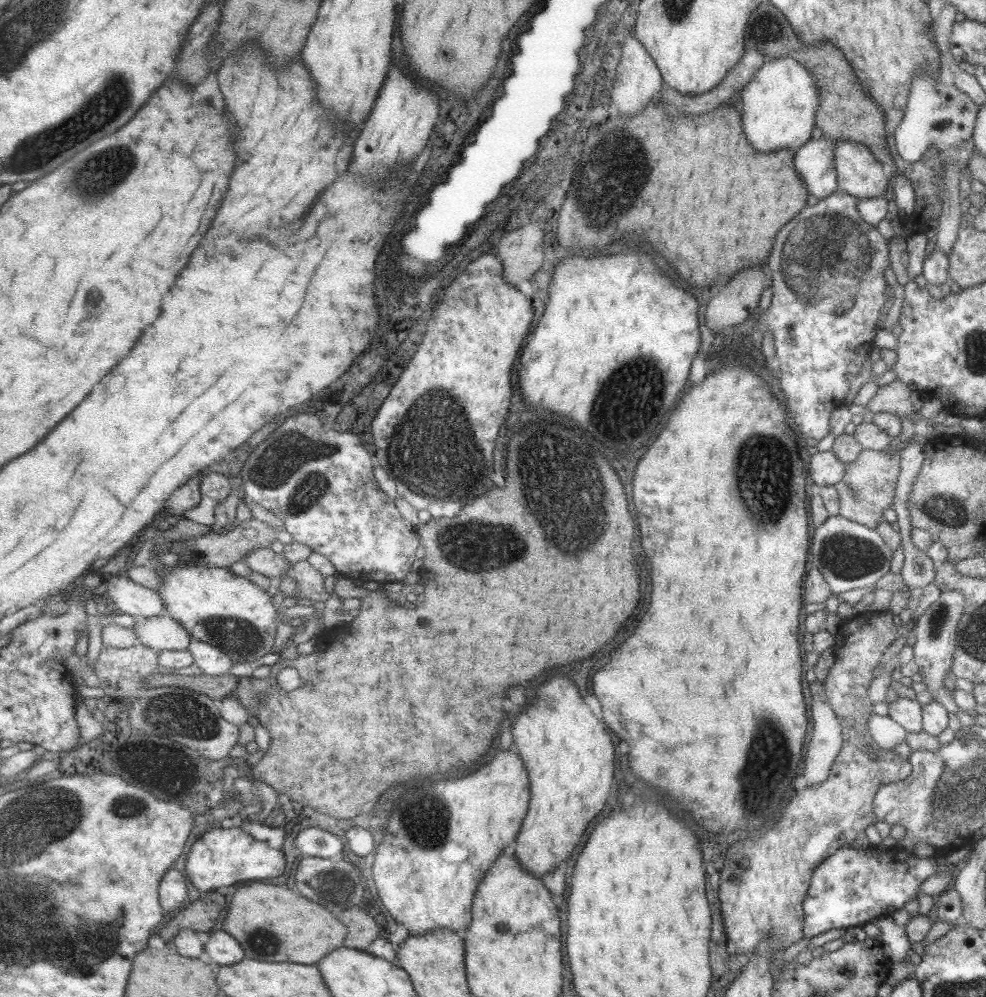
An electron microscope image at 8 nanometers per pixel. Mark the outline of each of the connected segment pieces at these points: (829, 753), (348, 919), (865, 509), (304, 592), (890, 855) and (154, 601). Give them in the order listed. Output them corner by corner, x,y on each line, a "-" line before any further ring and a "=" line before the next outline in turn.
815,679
808,684
811,692
811,720
813,728
803,756
805,786
819,784
828,777
833,761
842,745
840,724
831,710
822,682
=
365,906
351,908
340,914
339,918
349,928
349,936
345,942
347,948
368,951
383,934
377,924
379,918
373,918
373,913
366,910
=
898,436
891,437
887,448
883,450
862,449
855,460
846,463
841,480
832,485
838,494
839,515
873,529
884,520
881,512
891,507
900,469
901,448
899,444
=
297,562
293,564
292,575
297,581
297,597
302,596
304,602
324,603
329,598
329,593
325,589
325,578
323,574
316,570
307,562
=
845,844
840,846
833,854
820,862
814,869
810,878
807,895
802,902
803,938
811,939
817,934
827,930
839,930
857,927
871,923
877,917
891,917
895,910
903,909
909,901
915,899
919,892
919,885
927,876
944,873
945,871
957,870
959,865
947,862
936,862
936,858
917,857
912,852
897,849
895,845
888,849
877,849
876,852
866,852
866,849
855,850
852,846
=
127,573
107,577
102,583
101,590
102,594
115,604
115,607
135,618
166,614
164,598
158,591
137,584
128,577

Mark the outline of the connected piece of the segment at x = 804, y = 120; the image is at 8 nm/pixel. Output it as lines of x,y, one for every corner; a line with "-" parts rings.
790,56
765,60
740,90
738,113
747,142
757,152
772,152
782,148
796,151
811,138
818,100
814,81
799,62

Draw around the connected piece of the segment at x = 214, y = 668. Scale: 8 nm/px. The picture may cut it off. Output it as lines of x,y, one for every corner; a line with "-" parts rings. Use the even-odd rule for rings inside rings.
194,638
188,649
193,653
195,665
201,669
202,673
221,676
228,673
235,665
233,658
231,659
222,648
215,644

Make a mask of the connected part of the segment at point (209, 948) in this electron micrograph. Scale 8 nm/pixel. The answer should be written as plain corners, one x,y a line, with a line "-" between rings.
225,930
212,932
206,936
206,952
211,955
217,965
231,965
241,962
245,958
245,950
241,942
237,942
231,934

